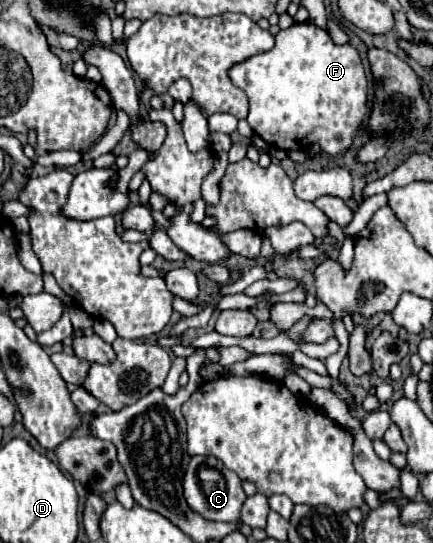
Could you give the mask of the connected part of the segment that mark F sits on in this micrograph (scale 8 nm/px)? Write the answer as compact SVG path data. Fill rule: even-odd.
M306 21L306 23L294 23L292 27L288 29L282 29L278 35L276 35L276 45L274 49L266 51L266 53L260 53L260 55L254 55L250 59L246 59L244 63L238 63L236 67L230 69L230 79L236 87L240 87L246 95L248 95L248 101L250 101L250 113L248 113L248 125L252 127L252 131L256 135L260 135L268 145L272 147L278 147L278 149L284 149L284 151L290 151L290 149L300 149L300 151L306 151L306 147L318 143L320 145L320 151L328 153L328 155L338 155L346 149L350 149L354 137L358 135L364 119L368 119L368 79L364 75L364 67L362 67L362 61L360 61L360 55L358 51L350 45L350 43L344 43L344 45L336 45L332 41L332 37L328 35L328 31L316 27L314 23Z

